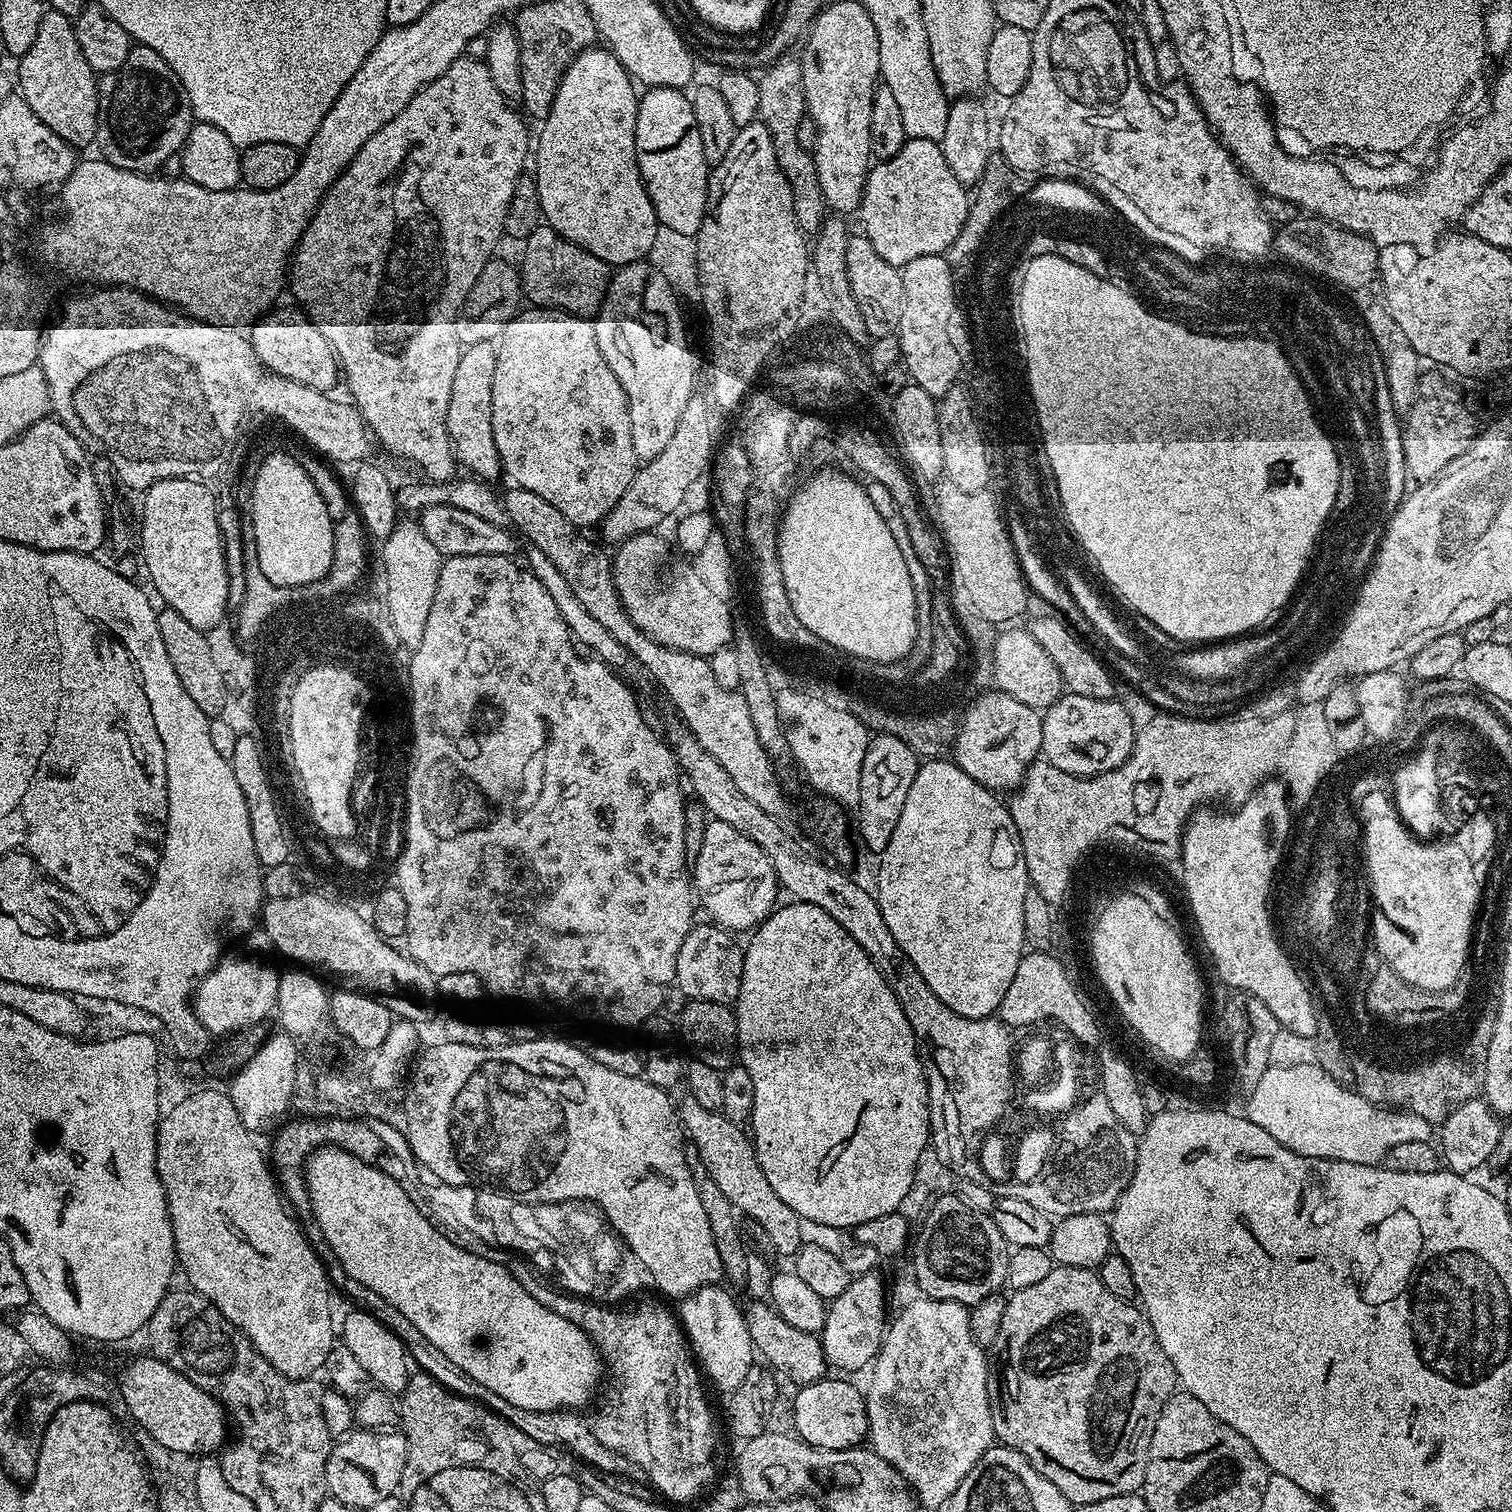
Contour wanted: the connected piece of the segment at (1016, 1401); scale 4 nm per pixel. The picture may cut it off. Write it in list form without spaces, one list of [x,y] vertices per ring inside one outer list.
[[[1065,1264],[1053,1266],[1050,1274],[1046,1274],[1046,1278],[1042,1278],[1035,1286],[1026,1286],[1026,1290],[1012,1292],[1007,1297],[1005,1314],[1002,1317],[1002,1326],[998,1331],[996,1344],[1000,1346],[1004,1344],[1004,1353],[1000,1356],[1000,1365],[997,1368],[995,1365],[994,1368],[995,1375],[997,1372],[1000,1377],[997,1380],[995,1377],[994,1386],[989,1387],[988,1390],[988,1397],[992,1403],[995,1439],[1003,1447],[1013,1448],[1023,1454],[1030,1462],[1030,1466],[1034,1466],[1034,1470],[1042,1474],[1042,1478],[1050,1478],[1050,1482],[1054,1482],[1054,1486],[1062,1490],[1069,1505],[1093,1504],[1102,1502],[1106,1498],[1139,1493],[1144,1487],[1150,1438],[1154,1434],[1158,1414],[1164,1403],[1178,1388],[1174,1366],[1170,1358],[1166,1358],[1166,1350],[1162,1350],[1143,1311],[1135,1303],[1110,1294],[1106,1286],[1102,1286],[1099,1275],[1093,1269],[1075,1268]]]

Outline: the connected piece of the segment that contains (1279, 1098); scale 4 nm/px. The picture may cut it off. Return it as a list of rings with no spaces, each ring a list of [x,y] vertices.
[[[1280,1064],[1262,1074],[1262,1082],[1247,1097],[1246,1115],[1282,1146],[1310,1158],[1379,1165],[1387,1152],[1403,1144],[1424,1144],[1433,1139],[1434,1125],[1418,1114],[1372,1104],[1365,1096],[1330,1078],[1320,1065]]]

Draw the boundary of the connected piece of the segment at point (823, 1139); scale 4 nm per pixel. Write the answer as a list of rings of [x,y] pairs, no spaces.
[[[788,902],[785,908],[777,907],[771,916],[767,916],[751,936],[752,941],[744,948],[741,990],[734,1005],[737,1020],[735,1047],[738,1049],[739,1063],[750,1070],[750,1078],[754,1081],[754,1114],[750,1121],[750,1135],[771,1189],[802,1221],[821,1224],[824,1228],[851,1230],[862,1222],[870,1222],[870,1218],[882,1218],[882,1214],[897,1211],[899,1202],[909,1193],[910,1184],[914,1181],[918,1156],[922,1148],[929,1145],[926,1065],[916,1053],[918,1038],[907,1022],[898,998],[874,968],[874,962],[867,957],[862,946],[858,946],[854,938],[819,906]]]

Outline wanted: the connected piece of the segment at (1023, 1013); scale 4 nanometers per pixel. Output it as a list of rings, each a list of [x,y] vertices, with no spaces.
[[[1025,951],[1018,962],[1018,974],[1014,974],[1014,982],[1010,982],[1010,990],[1006,990],[1006,998],[1002,998],[998,1016],[1009,1029],[1024,1028],[1027,1024],[1036,1024],[1039,1020],[1053,1020],[1061,1024],[1069,1037],[1083,1046],[1094,1046],[1101,1043],[1100,1024],[1094,1013],[1088,1009],[1086,1001],[1080,997],[1081,989],[1066,978],[1063,967],[1049,955],[1033,951]]]

